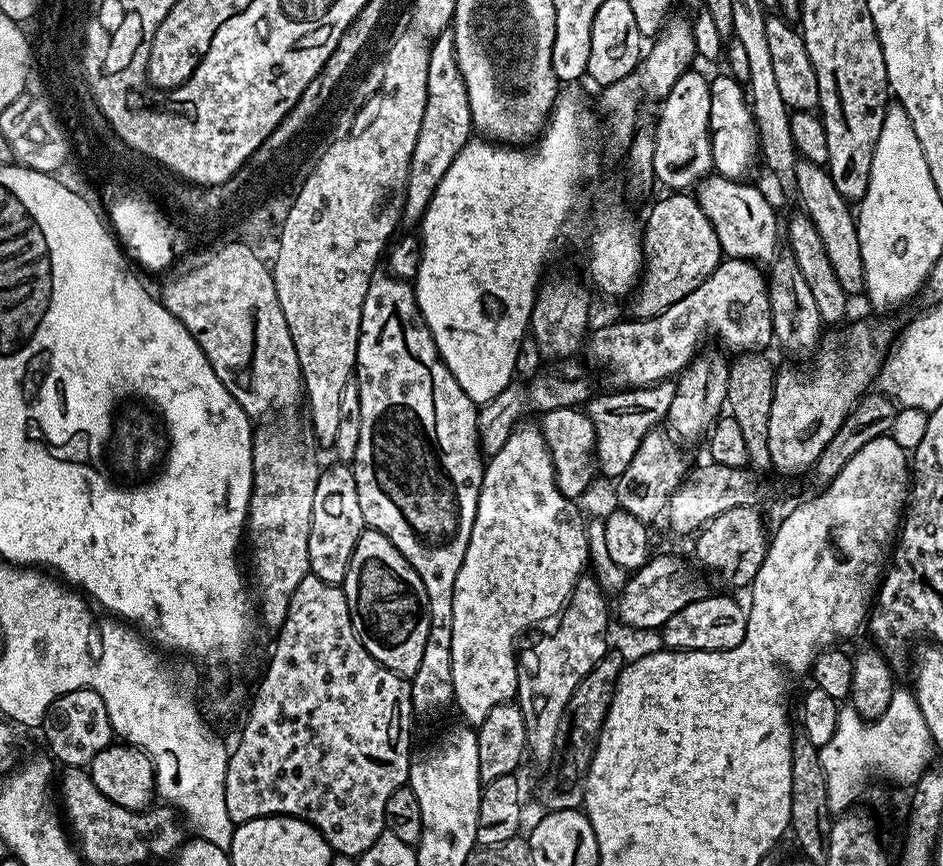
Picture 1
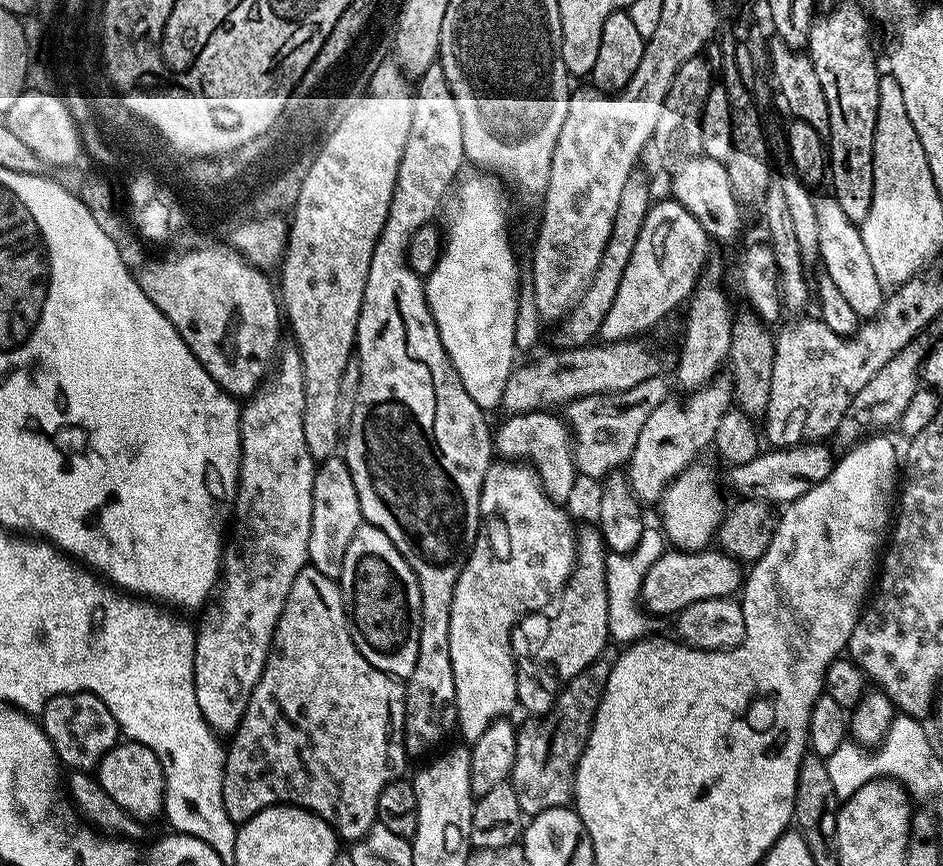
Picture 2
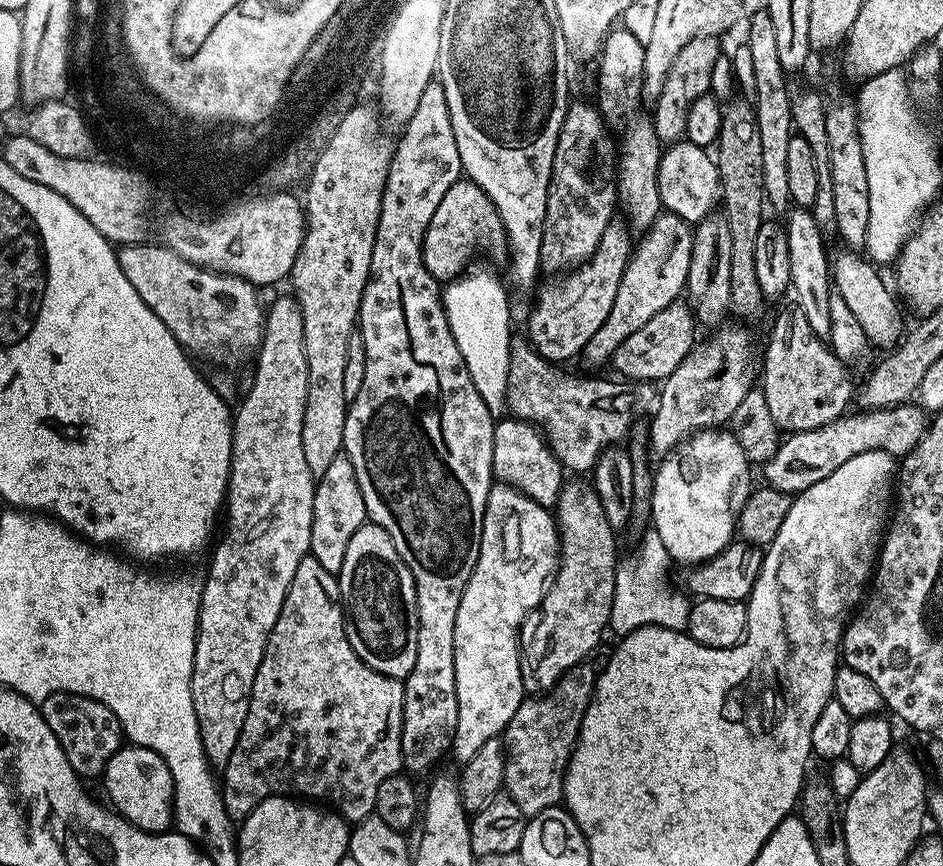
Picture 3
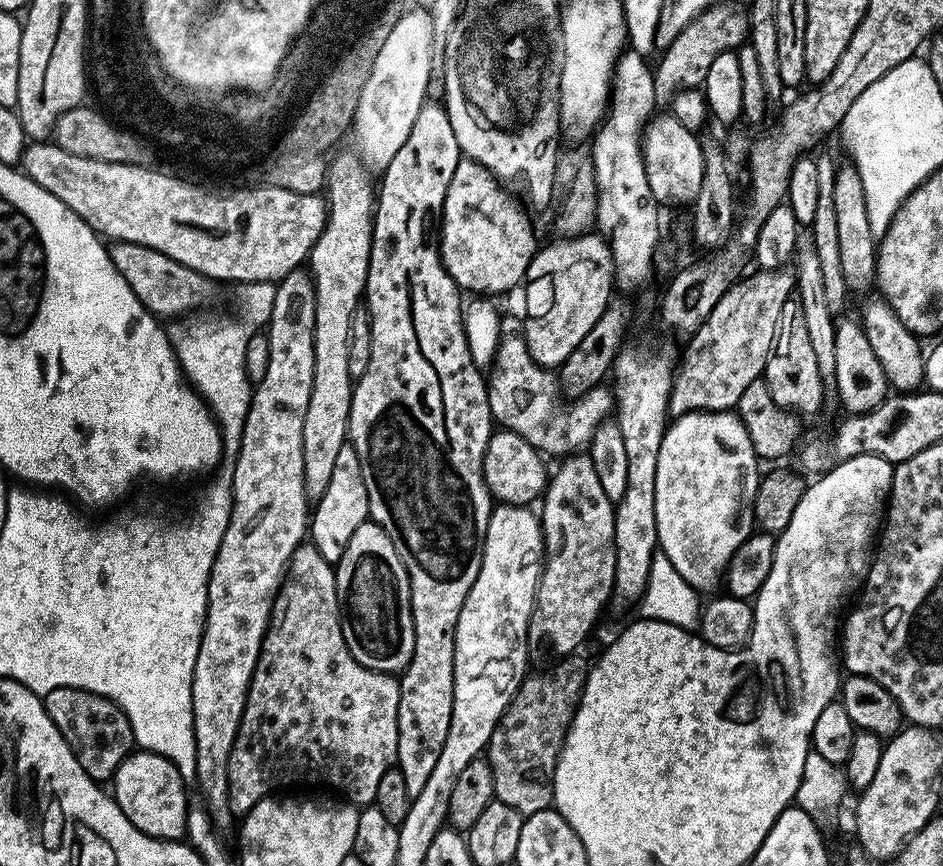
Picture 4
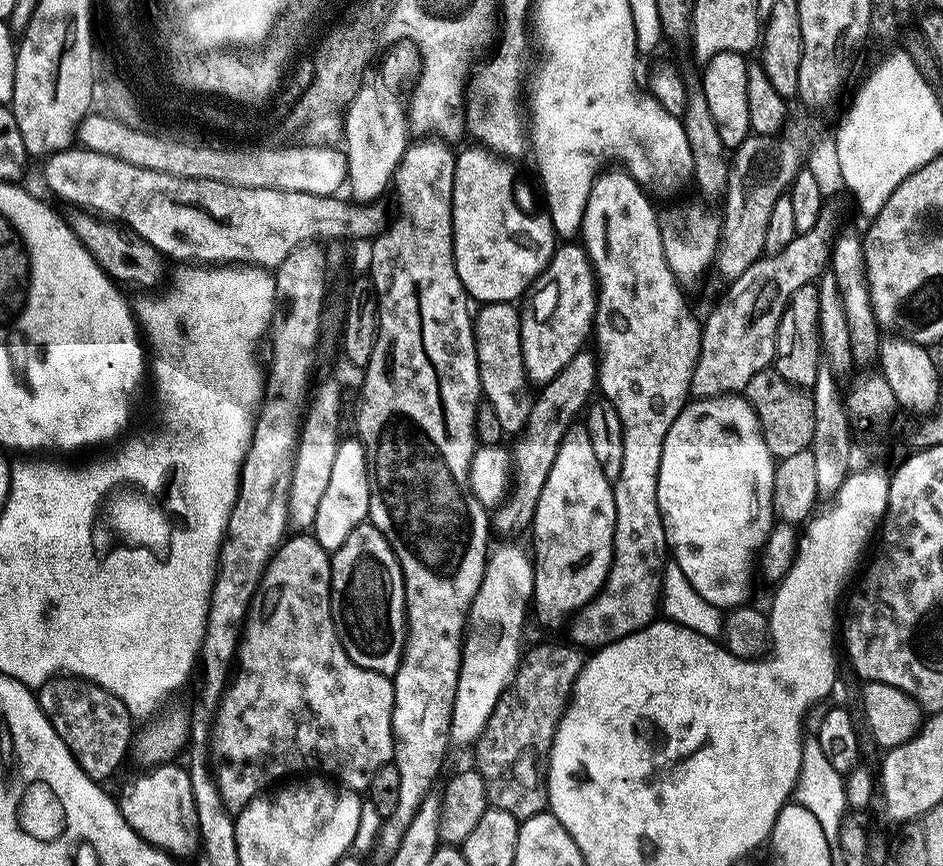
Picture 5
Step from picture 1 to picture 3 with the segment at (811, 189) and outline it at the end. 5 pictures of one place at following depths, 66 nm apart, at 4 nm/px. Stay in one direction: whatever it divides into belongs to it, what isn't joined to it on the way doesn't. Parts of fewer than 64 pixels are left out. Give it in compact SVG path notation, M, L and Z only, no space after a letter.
M843 251L837 256L835 253L830 260L830 275L835 295L841 296L846 302L846 307L857 316L858 323L862 326L862 331L865 332L869 345L895 345L901 339L903 328L900 310L896 306L898 300L893 289L889 285L889 289L884 285L883 278L876 273L878 268L873 261L865 258L859 251Z

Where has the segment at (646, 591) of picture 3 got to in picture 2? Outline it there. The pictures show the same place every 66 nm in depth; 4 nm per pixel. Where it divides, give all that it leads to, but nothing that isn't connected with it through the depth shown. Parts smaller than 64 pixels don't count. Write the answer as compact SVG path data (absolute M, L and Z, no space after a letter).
M645 527L638 546L632 552L608 552L606 562L606 598L608 599L608 634L620 646L627 646L651 637L658 623L657 617L649 615L641 607L640 587L647 571L654 562L666 551L666 537L659 527Z

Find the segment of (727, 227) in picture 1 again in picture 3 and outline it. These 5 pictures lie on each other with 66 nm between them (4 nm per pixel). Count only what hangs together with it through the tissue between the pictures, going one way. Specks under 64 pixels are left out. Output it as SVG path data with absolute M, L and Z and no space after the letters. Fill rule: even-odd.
M672 142L661 151L660 165L656 170L658 194L663 211L672 212L690 225L697 225L713 215L721 199L720 176L716 161L697 144ZM708 155L708 156L707 156Z

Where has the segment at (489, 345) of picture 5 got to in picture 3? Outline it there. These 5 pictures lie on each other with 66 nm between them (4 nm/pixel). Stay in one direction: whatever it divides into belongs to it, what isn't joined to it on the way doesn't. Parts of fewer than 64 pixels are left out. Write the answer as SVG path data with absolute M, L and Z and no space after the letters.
M513 339L504 402L515 419L527 420L543 432L552 453L569 473L588 474L607 448L619 445L623 441L620 439L631 433L636 416L647 413L657 403L658 392L648 382L578 380L564 377L559 370L555 363L544 360L527 339Z

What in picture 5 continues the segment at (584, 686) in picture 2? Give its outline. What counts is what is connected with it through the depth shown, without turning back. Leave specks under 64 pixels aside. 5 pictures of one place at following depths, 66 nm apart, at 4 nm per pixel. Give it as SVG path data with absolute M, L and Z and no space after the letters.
M540 644L523 653L512 684L502 694L502 698L498 698L494 714L490 714L484 732L474 745L474 768L482 774L482 782L486 782L489 805L514 814L521 822L548 808L548 756L552 752L552 739L556 736L556 727L564 716L578 674L584 668L585 657L581 649L565 644Z

